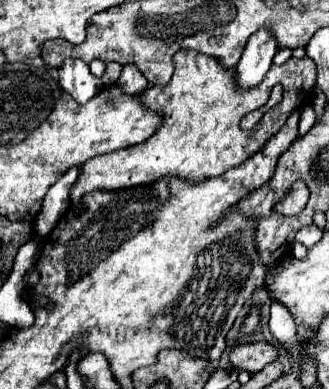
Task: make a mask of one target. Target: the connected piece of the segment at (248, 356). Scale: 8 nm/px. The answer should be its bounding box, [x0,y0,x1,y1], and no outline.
[231,342,277,372]

